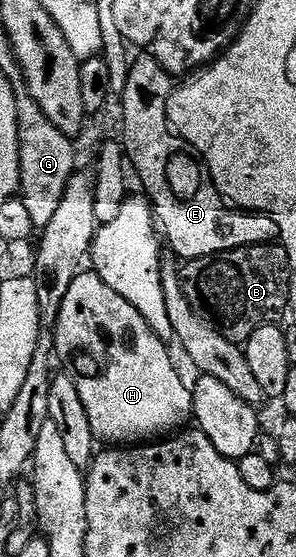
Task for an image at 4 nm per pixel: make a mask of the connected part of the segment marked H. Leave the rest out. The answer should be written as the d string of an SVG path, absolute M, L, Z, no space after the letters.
M96 272L77 275L63 299L63 308L59 308L56 357L65 358L64 369L75 388L79 388L79 400L83 400L83 408L87 408L94 439L101 441L102 438L105 444L124 444L133 448L180 431L180 426L194 417L192 389L188 385L185 387L180 372L173 367L169 349L155 332L151 332L147 320L143 320L143 316L139 316L139 312L135 312L135 308L131 308L131 304L127 304L127 300L123 300L123 296L119 296L119 292L108 286Z

